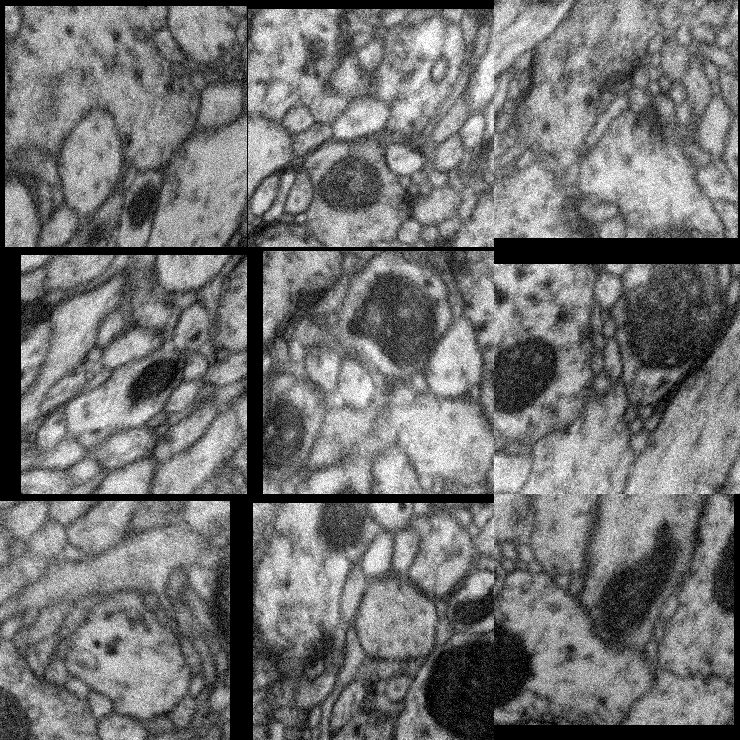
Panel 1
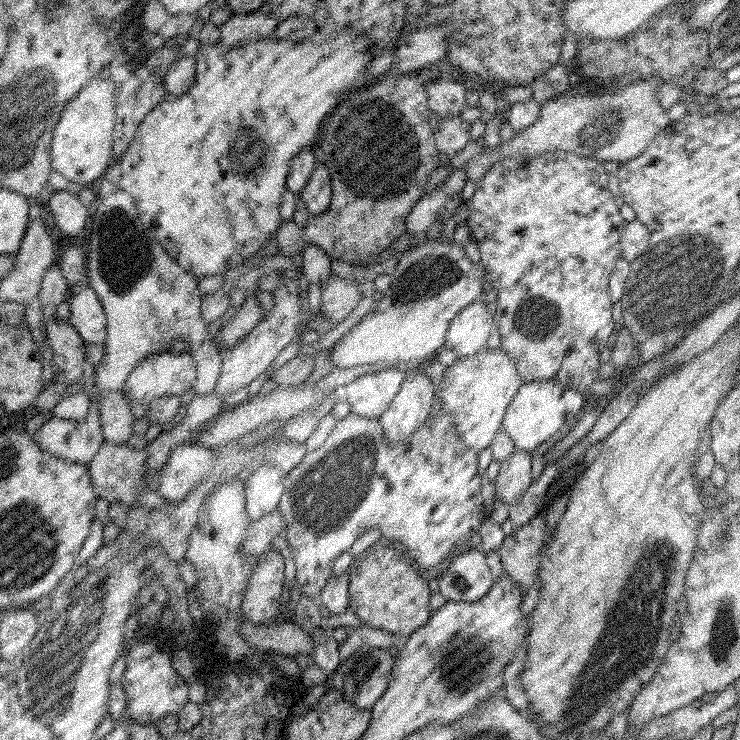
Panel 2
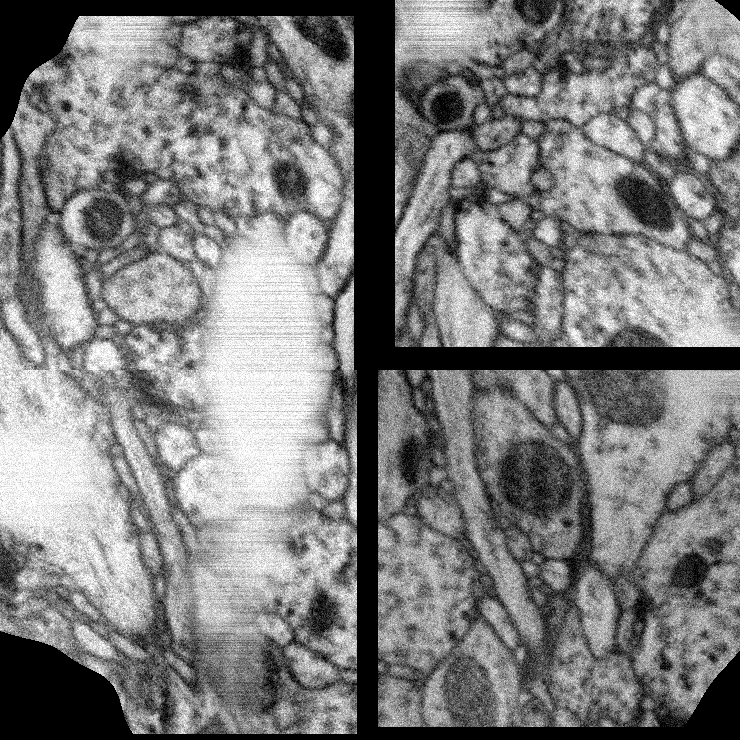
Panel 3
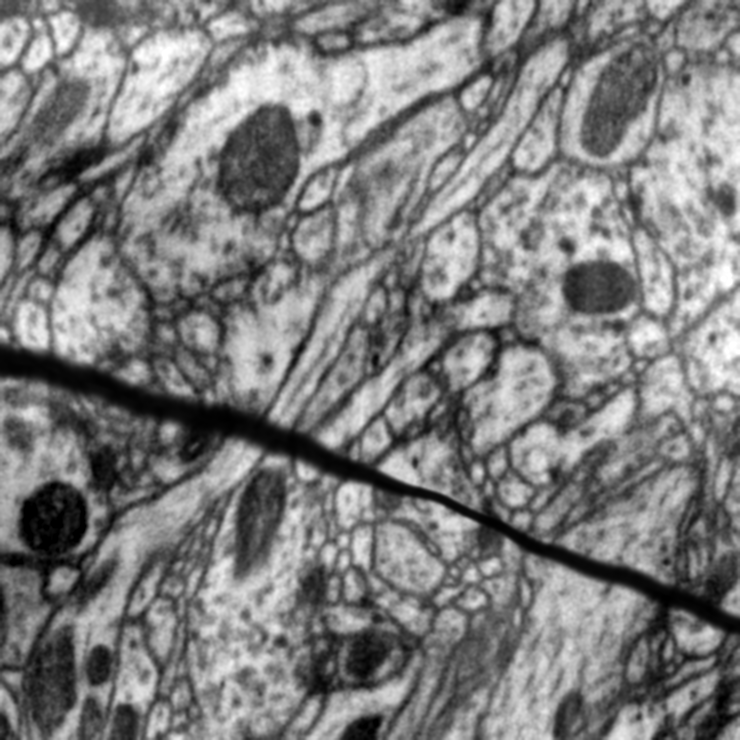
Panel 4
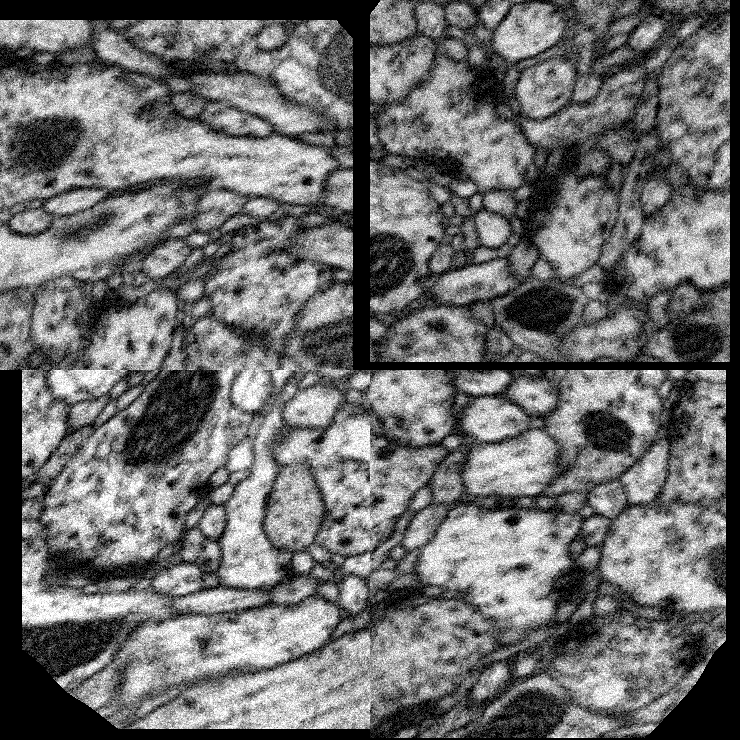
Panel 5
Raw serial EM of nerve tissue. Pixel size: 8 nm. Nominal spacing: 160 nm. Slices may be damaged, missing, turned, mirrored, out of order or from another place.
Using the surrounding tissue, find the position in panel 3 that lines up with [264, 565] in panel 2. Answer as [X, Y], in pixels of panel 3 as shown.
[247, 188]

